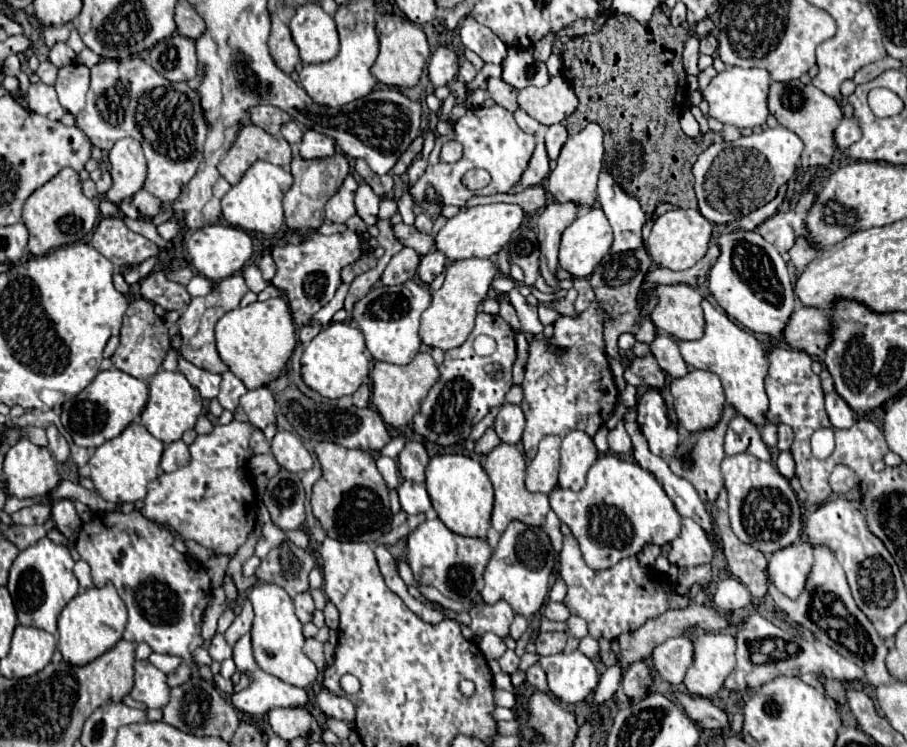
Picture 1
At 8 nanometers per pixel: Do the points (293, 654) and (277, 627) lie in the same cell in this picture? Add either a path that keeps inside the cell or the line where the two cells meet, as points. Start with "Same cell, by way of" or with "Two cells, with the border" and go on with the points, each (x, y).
Same cell, by way of (282, 641)

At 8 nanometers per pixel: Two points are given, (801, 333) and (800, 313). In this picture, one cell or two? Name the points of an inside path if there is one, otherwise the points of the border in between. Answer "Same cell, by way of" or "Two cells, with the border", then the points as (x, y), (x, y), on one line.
Same cell, by way of (799, 323)

